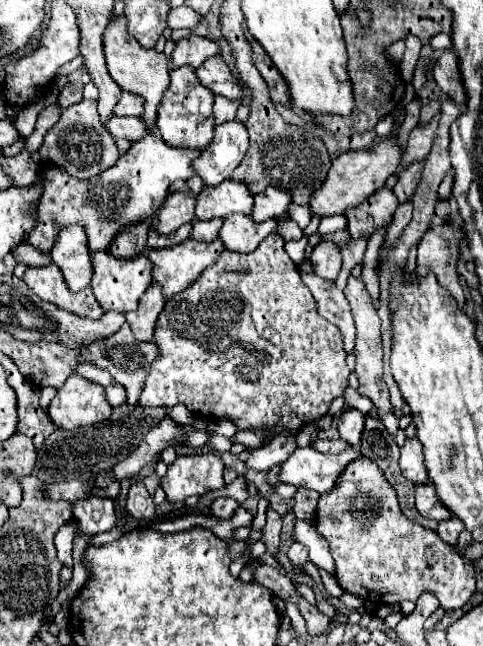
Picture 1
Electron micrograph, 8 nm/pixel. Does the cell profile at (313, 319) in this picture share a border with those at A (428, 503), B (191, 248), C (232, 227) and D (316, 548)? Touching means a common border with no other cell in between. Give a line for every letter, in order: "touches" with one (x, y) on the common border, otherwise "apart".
A: apart
B: touches (198, 276)
C: touches (252, 250)
D: apart

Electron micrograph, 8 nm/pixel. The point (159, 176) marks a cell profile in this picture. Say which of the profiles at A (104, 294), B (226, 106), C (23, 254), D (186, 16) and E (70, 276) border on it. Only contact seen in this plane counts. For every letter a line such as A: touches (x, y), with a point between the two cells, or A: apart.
A: touches (99, 251)
B: apart
C: touches (36, 247)
D: apart
E: touches (67, 227)

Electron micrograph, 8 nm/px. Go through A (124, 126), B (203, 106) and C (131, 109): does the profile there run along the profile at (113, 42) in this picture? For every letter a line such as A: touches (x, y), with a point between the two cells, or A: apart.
A: touches (144, 124)
B: touches (161, 99)
C: touches (137, 95)

